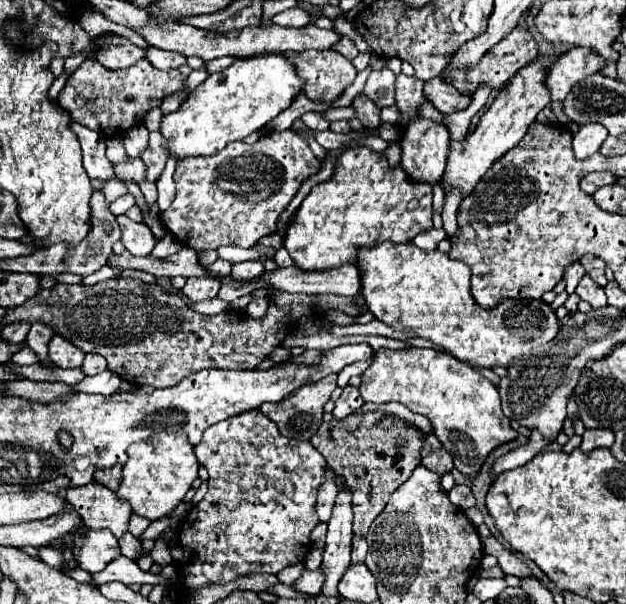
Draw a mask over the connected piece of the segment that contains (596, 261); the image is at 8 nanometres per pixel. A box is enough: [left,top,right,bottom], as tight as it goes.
[580,254,606,272]

